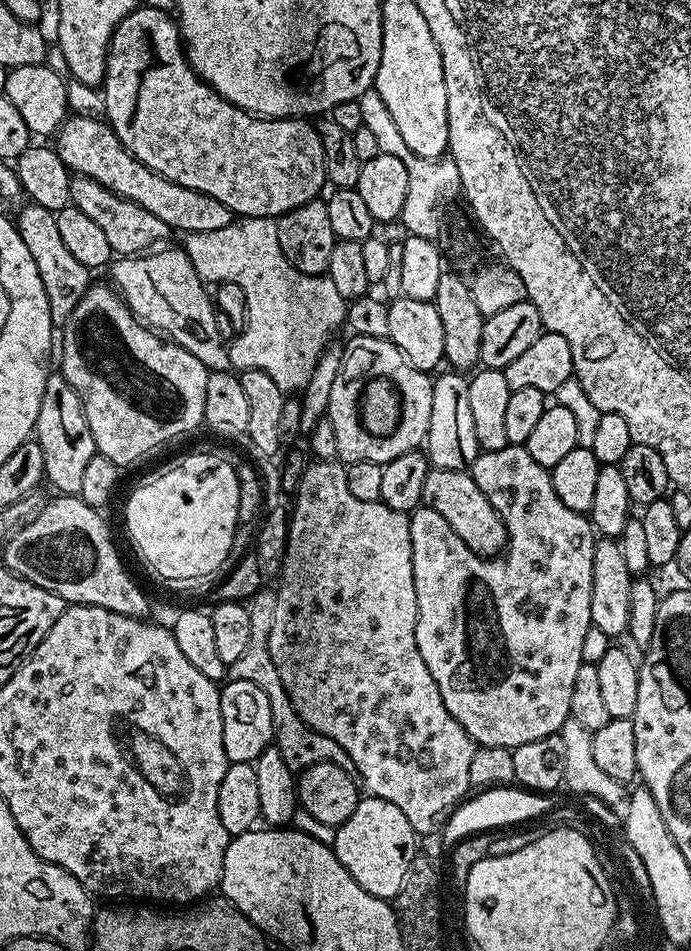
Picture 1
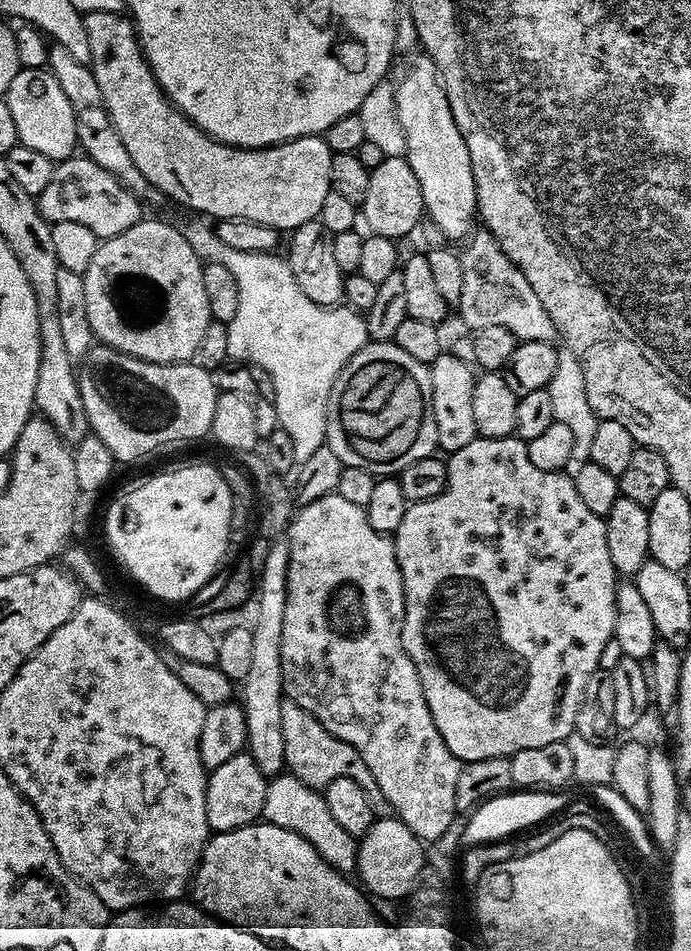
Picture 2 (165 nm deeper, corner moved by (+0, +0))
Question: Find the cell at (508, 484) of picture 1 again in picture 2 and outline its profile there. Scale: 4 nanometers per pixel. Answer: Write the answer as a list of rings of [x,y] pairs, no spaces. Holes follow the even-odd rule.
[[[515,435],[502,438],[482,436],[472,440],[462,446],[462,450],[447,457],[446,467],[448,478],[444,482],[442,494],[429,500],[409,503],[402,518],[402,526],[398,526],[394,533],[396,557],[404,583],[402,642],[406,654],[418,670],[434,726],[438,726],[442,742],[450,746],[450,754],[462,762],[499,756],[510,758],[518,750],[530,750],[530,746],[546,746],[550,742],[567,740],[576,727],[582,690],[586,690],[590,674],[599,669],[606,642],[614,639],[618,573],[614,562],[610,562],[610,549],[606,546],[605,517],[593,514],[582,503],[582,497],[567,471],[538,470],[538,466],[530,462],[527,443],[516,439]]]

